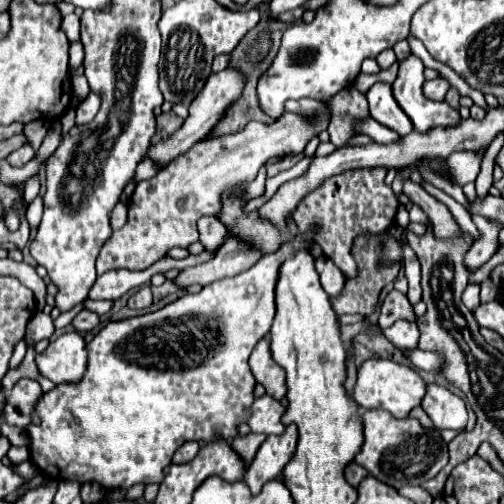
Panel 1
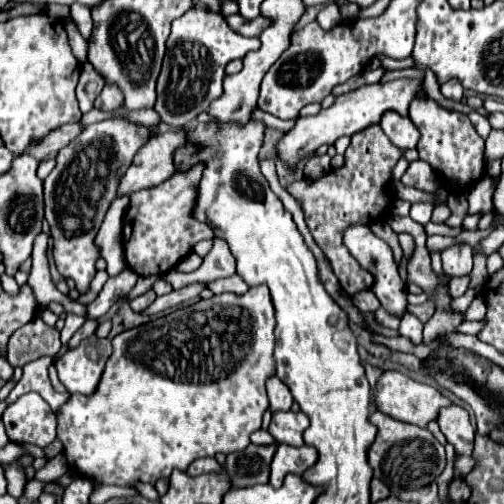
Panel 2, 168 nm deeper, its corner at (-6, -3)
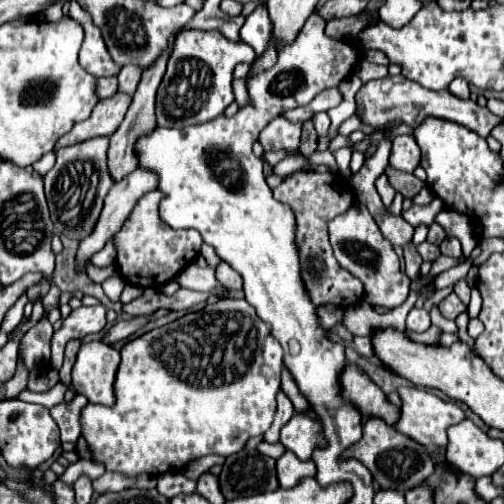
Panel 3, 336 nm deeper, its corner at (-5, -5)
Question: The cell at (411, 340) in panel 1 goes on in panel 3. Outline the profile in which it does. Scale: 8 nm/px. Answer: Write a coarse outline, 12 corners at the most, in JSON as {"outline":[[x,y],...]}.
{"outline":[[413,308],[407,330],[425,332],[431,316],[425,308]]}

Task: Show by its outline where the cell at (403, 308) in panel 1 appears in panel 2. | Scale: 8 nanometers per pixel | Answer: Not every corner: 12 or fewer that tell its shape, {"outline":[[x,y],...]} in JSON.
{"outline":[[368,226],[344,244],[374,276],[372,292],[388,314],[406,314],[406,284],[390,246]]}

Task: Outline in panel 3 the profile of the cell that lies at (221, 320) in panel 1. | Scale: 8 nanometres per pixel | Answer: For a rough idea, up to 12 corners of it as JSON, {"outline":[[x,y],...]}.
{"outline":[[245,300],[121,350],[87,404],[95,462],[137,476],[243,450],[283,354]]}

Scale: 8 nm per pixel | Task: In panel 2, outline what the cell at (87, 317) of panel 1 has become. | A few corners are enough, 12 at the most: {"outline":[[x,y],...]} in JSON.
{"outline":[[86,320],[70,338],[68,346],[78,346],[98,328],[96,320]]}

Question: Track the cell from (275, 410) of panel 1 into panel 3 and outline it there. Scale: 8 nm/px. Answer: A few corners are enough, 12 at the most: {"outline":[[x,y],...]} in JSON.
{"outline":[[295,414],[281,430],[281,444],[309,460],[325,446],[321,424]]}

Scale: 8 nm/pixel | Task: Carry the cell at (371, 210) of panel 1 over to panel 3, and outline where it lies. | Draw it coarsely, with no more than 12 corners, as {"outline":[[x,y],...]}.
{"outline":[[293,172],[275,198],[295,210],[303,286],[315,306],[363,298],[327,222],[353,192],[335,174]]}

